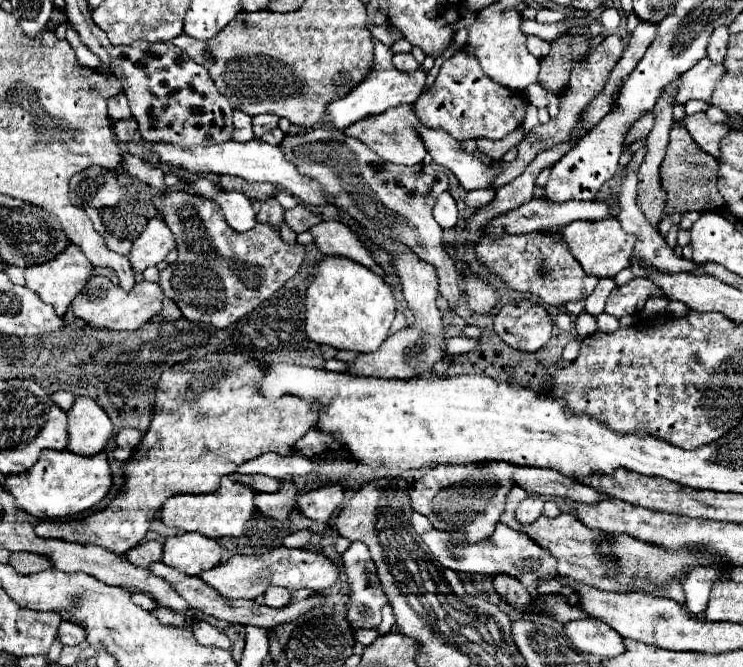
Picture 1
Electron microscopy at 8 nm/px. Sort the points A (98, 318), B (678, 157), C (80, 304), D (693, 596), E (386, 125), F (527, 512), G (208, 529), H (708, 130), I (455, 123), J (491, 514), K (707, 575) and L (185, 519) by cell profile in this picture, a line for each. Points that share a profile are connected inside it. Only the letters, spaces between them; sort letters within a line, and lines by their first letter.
A C
B
D K
E
F
G L
H
I
J

